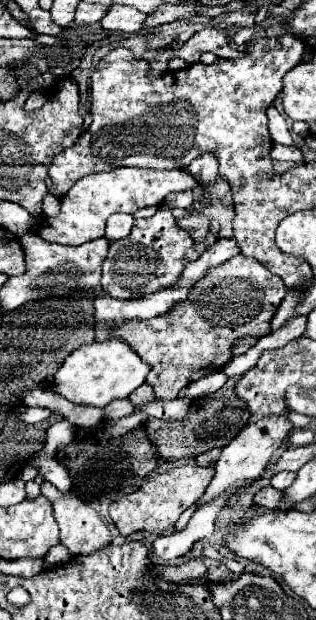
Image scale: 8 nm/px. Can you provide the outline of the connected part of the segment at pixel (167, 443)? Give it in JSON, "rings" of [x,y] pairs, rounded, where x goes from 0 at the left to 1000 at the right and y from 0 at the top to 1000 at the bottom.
{"rings":[[[737,606],[712,616],[712,623],[693,632],[655,642],[611,645],[579,677],[503,677],[503,674],[465,677],[465,703],[516,742],[573,742],[655,729],[668,723],[706,723],[775,690],[775,684],[794,674],[794,665],[782,665],[782,652],[769,652],[769,645],[744,639],[750,616],[756,606]]]}

